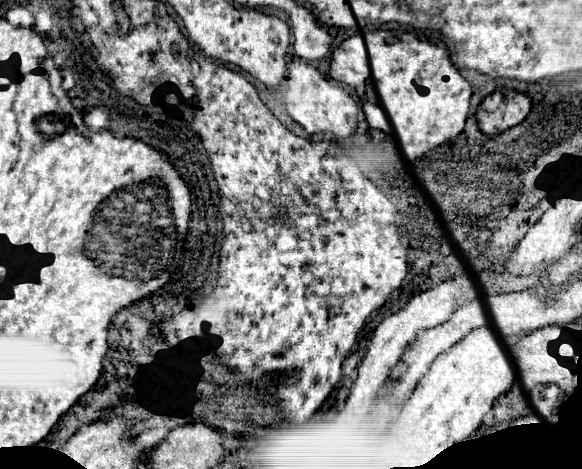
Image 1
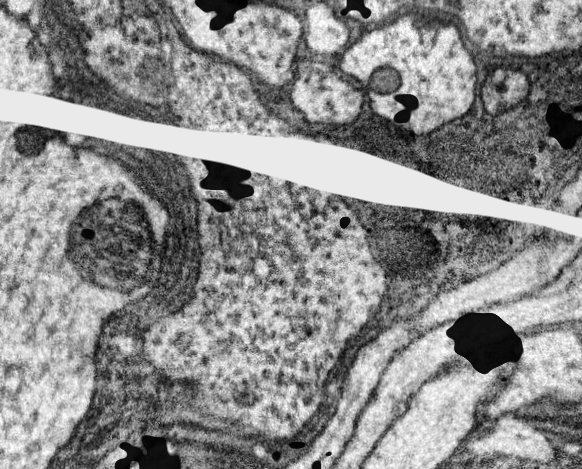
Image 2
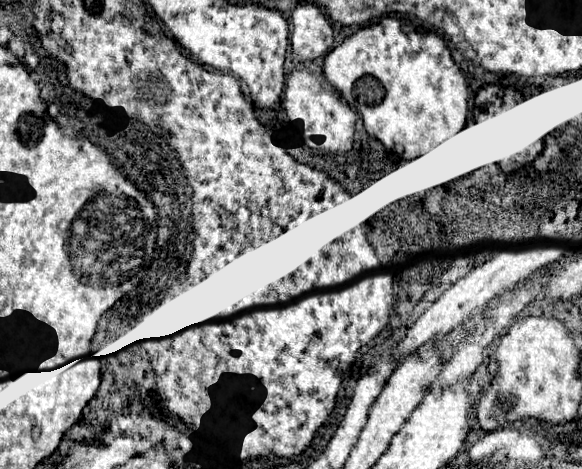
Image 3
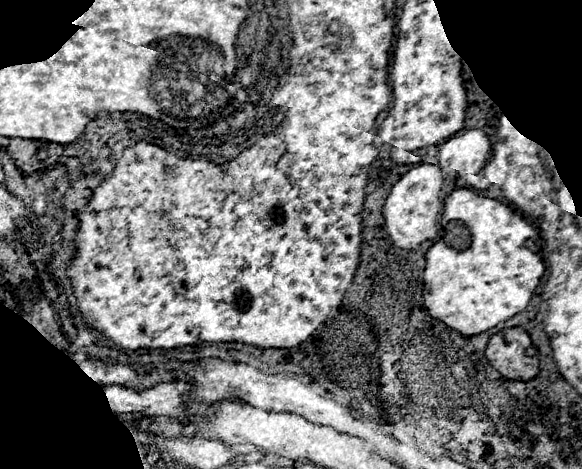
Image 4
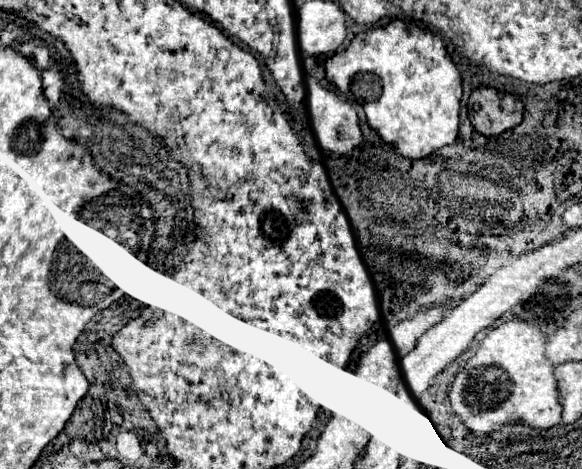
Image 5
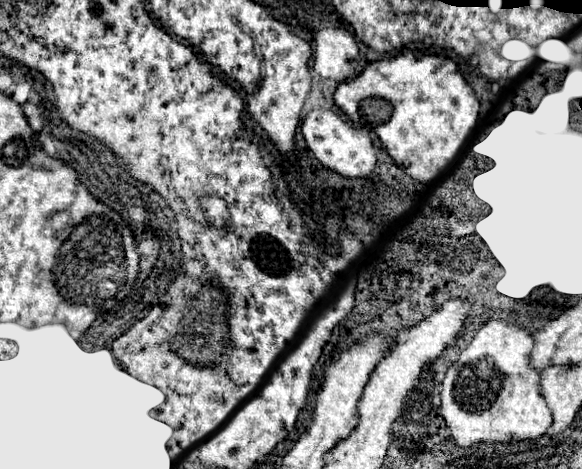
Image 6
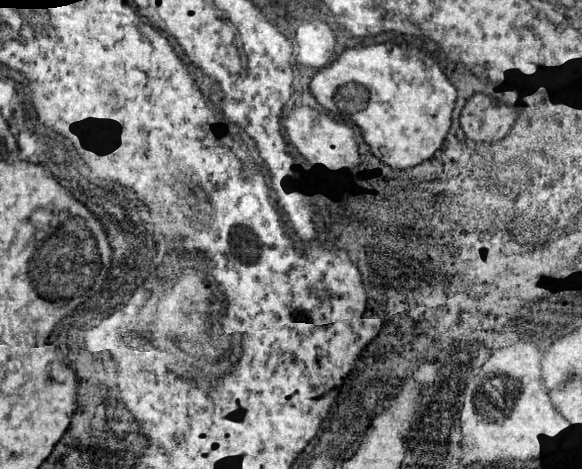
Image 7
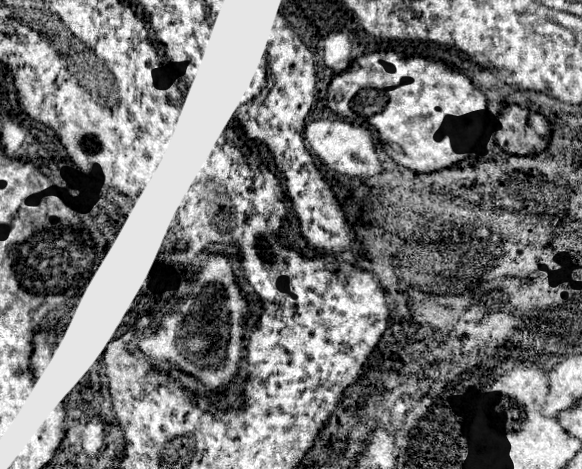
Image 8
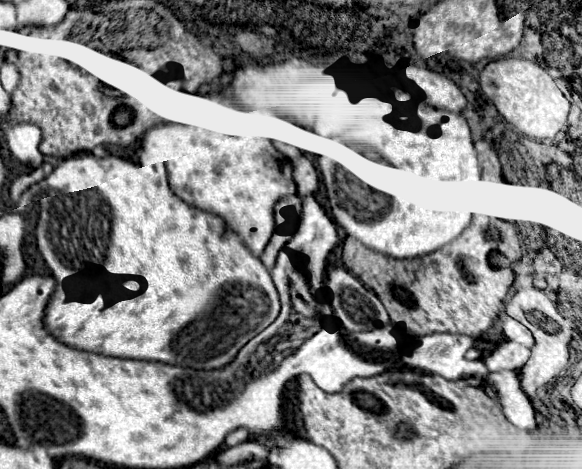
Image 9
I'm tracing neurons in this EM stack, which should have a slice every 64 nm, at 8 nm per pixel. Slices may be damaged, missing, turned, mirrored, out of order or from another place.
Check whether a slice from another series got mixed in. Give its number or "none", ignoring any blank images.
9

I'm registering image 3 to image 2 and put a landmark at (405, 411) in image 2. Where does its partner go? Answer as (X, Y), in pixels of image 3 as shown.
(418, 402)

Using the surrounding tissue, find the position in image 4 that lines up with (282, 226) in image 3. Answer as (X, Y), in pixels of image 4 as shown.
(306, 226)

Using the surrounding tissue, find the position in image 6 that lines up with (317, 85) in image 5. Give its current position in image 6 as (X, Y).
(330, 109)

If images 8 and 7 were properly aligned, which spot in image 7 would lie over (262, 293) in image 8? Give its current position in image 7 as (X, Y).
(241, 291)

